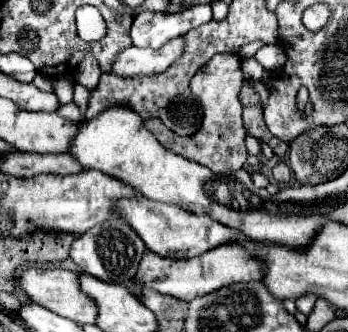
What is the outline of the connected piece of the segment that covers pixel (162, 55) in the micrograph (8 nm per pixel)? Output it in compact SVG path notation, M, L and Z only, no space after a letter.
M174 37L174 41L166 43L162 49L130 47L130 49L124 49L116 57L112 73L120 75L120 77L164 73L178 57L182 57L184 49L186 49L184 37Z

